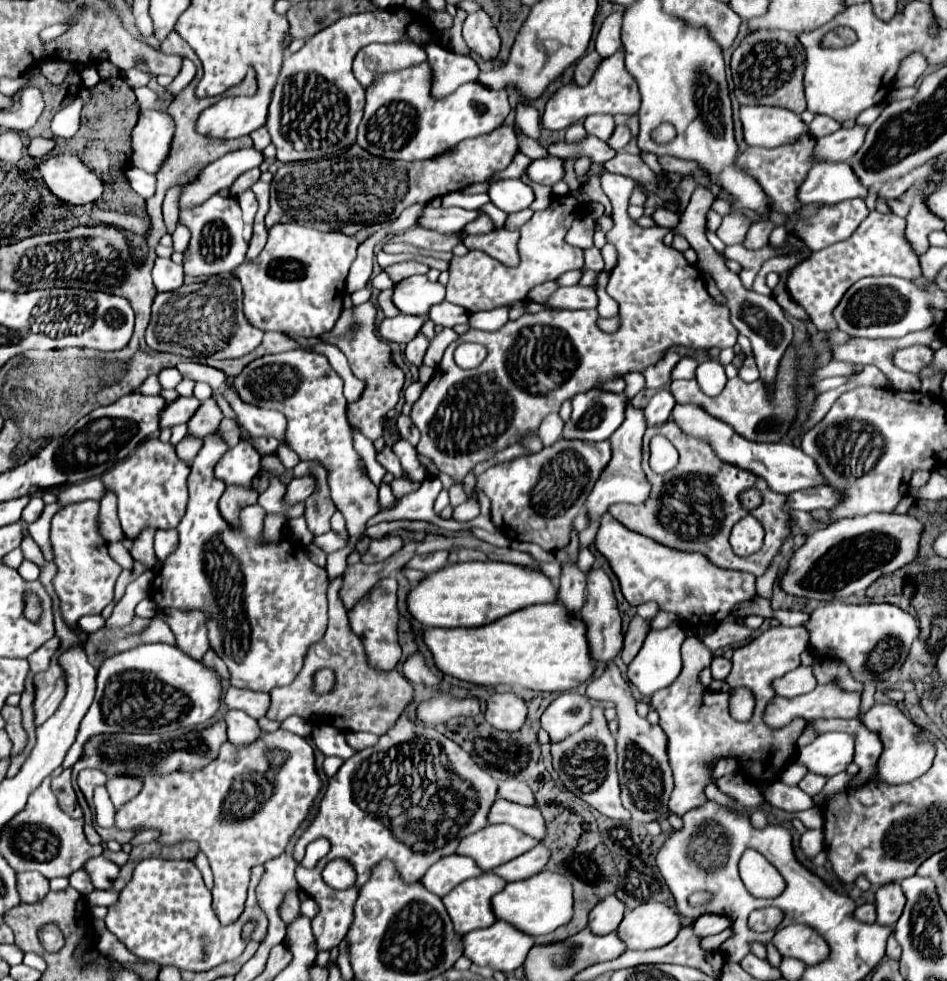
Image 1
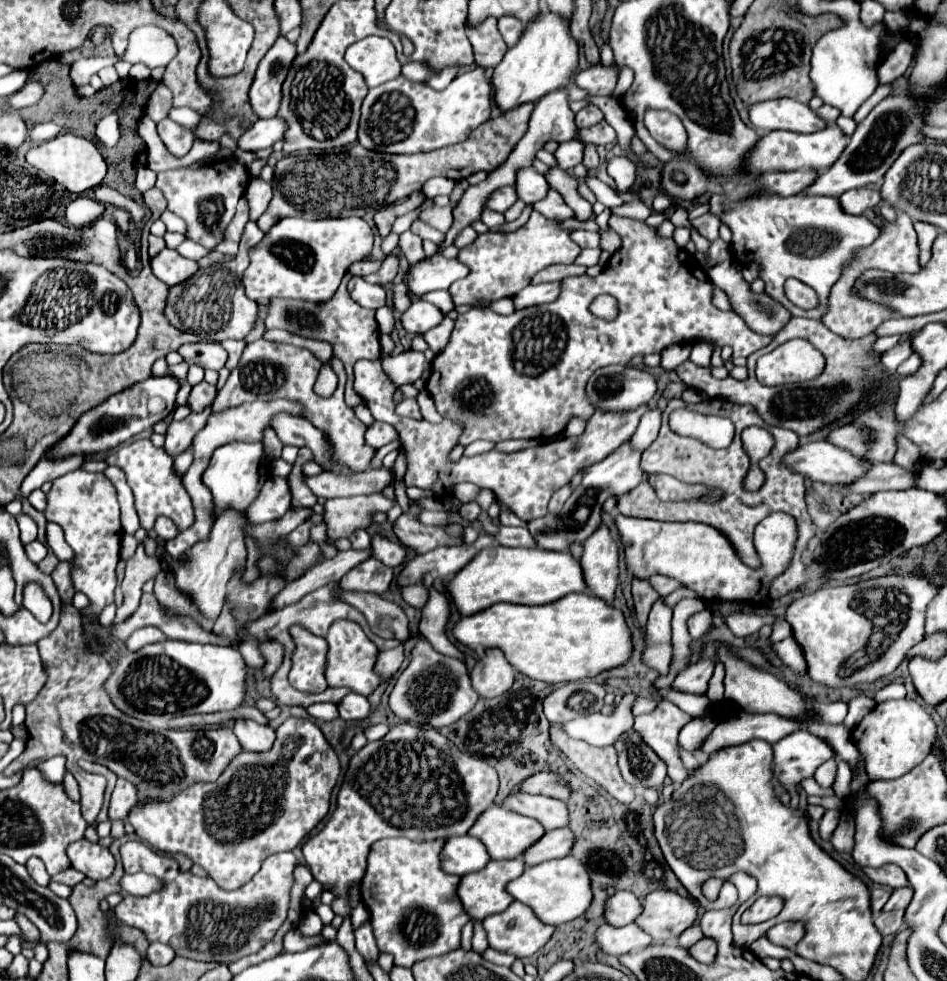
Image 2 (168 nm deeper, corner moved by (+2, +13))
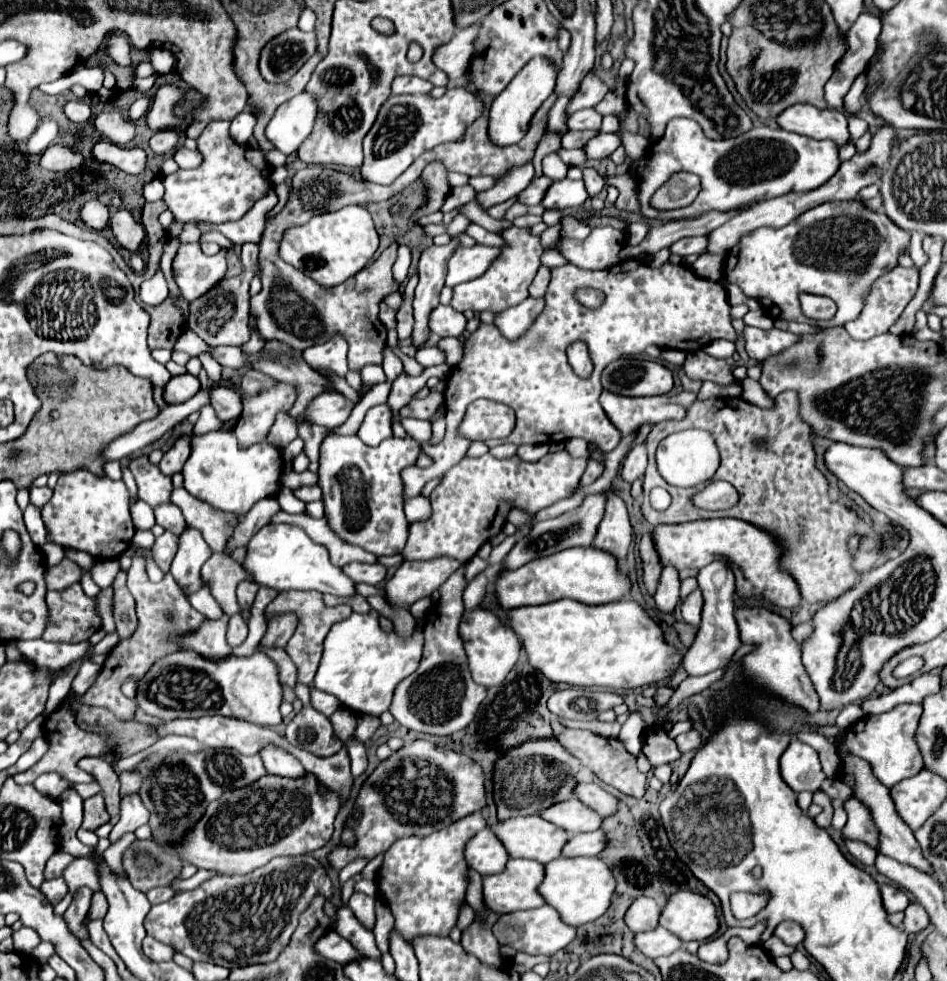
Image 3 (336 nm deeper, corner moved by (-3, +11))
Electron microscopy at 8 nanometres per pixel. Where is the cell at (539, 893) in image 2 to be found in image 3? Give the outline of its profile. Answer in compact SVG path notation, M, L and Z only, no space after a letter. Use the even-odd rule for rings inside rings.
M560 857L546 865L546 877L540 887L540 895L552 905L564 923L572 927L580 927L590 923L606 913L614 895L616 879L610 875L610 867L598 857Z

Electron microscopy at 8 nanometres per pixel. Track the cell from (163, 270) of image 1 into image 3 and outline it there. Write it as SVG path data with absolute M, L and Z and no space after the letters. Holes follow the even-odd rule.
M184 243L174 257L174 277L186 301L194 301L206 291L214 289L226 275L226 248L208 257L202 253L200 243Z

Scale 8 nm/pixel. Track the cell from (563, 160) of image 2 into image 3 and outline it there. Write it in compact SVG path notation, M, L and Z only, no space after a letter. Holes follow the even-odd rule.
M600 133L586 143L584 151L590 159L602 159L602 157L608 157L610 153L614 153L620 145L622 145L622 141L616 133Z

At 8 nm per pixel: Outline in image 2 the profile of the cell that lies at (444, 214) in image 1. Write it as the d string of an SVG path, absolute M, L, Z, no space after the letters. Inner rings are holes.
M505 187L505 189L497 189L497 193L493 193L493 197L489 197L489 201L485 201L485 207L491 211L505 213L515 201L517 201L515 187Z

